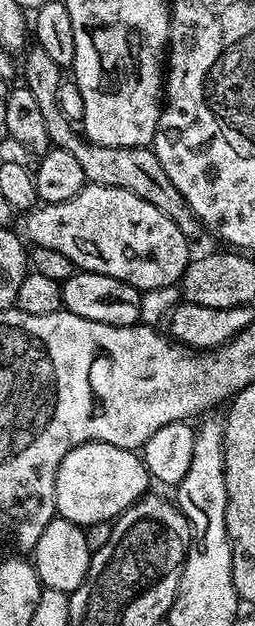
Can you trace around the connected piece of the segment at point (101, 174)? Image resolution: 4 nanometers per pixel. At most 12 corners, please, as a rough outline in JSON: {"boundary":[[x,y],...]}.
{"boundary":[[36,44],[23,84],[86,183],[135,192],[186,238],[202,233],[149,146],[100,146],[57,99],[63,67]]}

